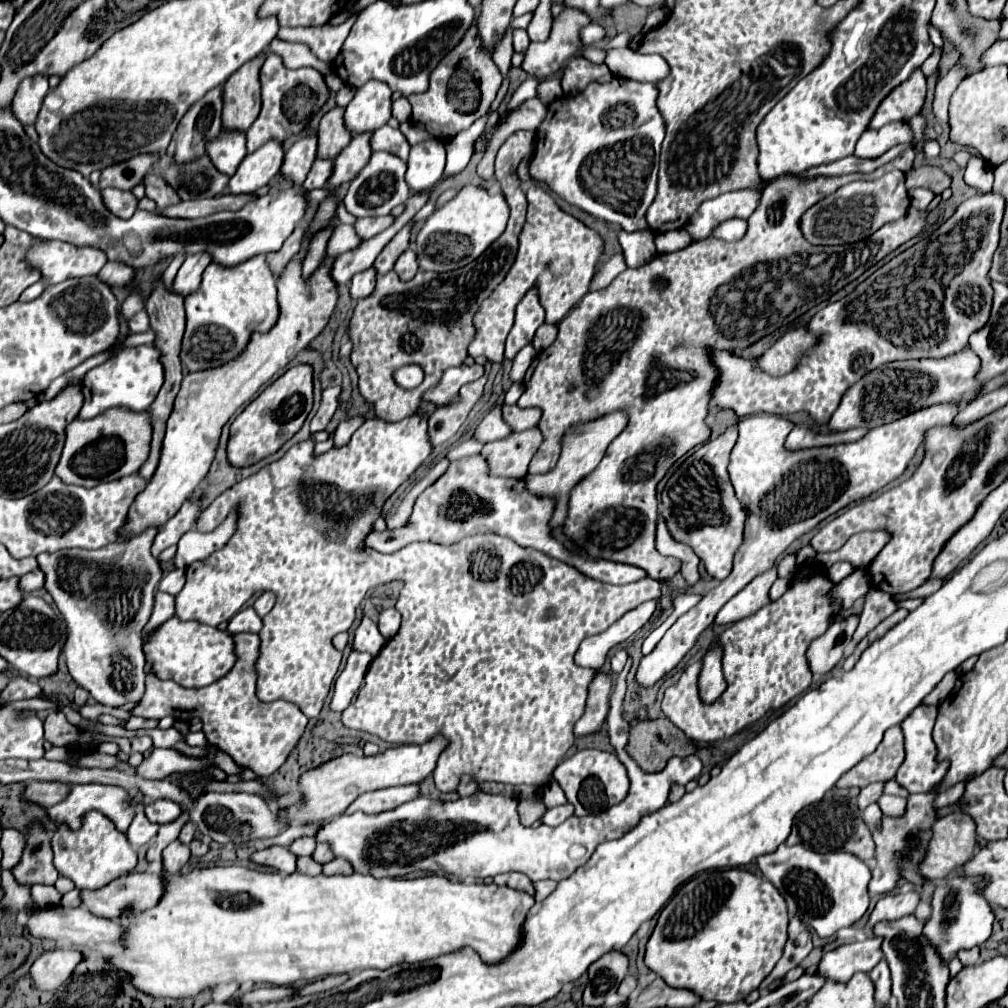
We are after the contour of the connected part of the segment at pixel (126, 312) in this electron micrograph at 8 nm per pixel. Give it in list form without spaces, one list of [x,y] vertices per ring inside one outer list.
[[[130,295],[124,305],[122,305],[122,315],[124,315],[124,321],[128,323],[130,317],[134,317],[138,311],[144,309],[144,303],[142,303],[142,297],[140,295]]]

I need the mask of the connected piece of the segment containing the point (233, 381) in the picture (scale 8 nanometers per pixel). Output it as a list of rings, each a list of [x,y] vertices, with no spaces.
[[[326,257],[322,267],[308,281],[304,281],[300,261],[294,259],[278,277],[278,323],[264,335],[254,333],[246,351],[234,361],[216,369],[188,373],[184,377],[174,411],[168,419],[158,469],[154,471],[146,489],[138,493],[134,505],[130,505],[130,517],[126,517],[126,529],[122,529],[120,537],[122,541],[142,533],[142,529],[148,527],[160,529],[174,513],[178,513],[182,503],[206,477],[224,423],[236,413],[240,405],[250,401],[276,371],[286,367],[302,349],[306,349],[308,343],[326,327],[338,299],[336,283],[330,279],[330,263],[332,261]]]

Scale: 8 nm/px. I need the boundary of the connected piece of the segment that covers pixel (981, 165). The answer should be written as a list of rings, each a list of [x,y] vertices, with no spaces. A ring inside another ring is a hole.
[[[974,159],[968,167],[966,167],[966,175],[964,181],[972,187],[976,187],[980,193],[988,193],[992,189],[992,169],[990,165],[986,165],[986,161],[982,159]]]

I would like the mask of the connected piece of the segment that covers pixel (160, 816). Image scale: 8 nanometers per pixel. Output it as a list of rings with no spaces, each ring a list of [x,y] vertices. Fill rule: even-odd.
[[[154,801],[150,805],[146,805],[146,817],[150,823],[158,823],[158,825],[164,825],[168,821],[176,821],[180,815],[182,815],[182,807],[174,801]]]

